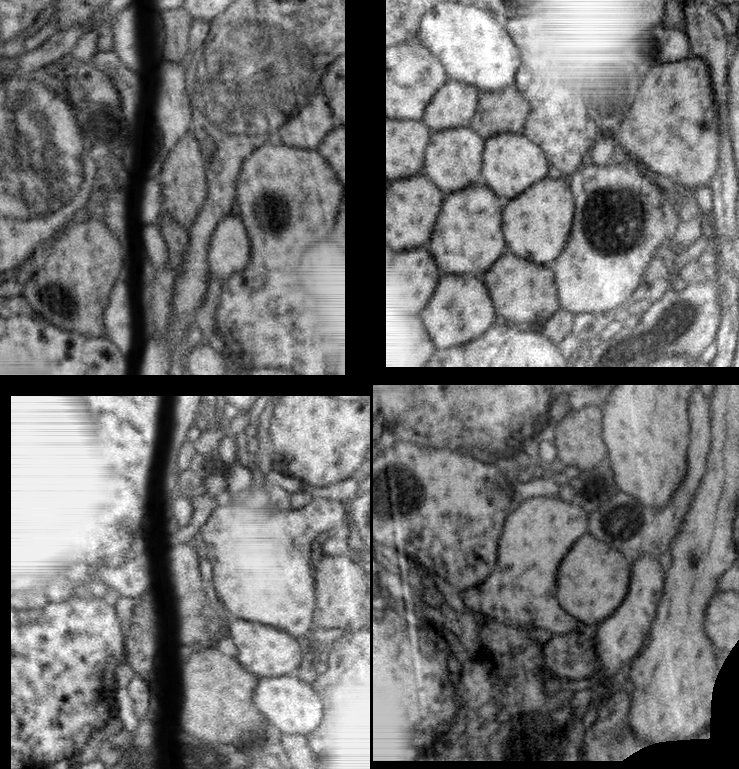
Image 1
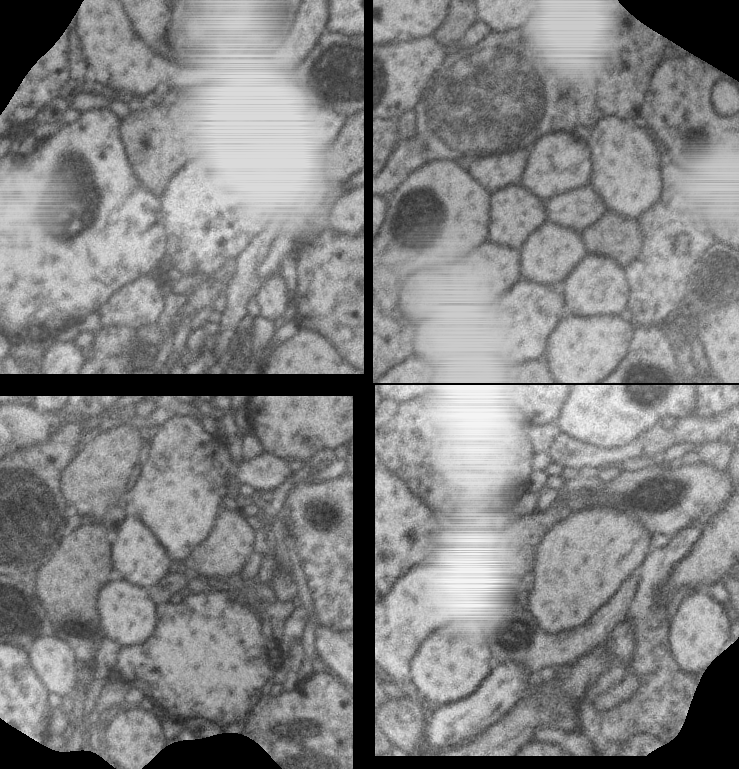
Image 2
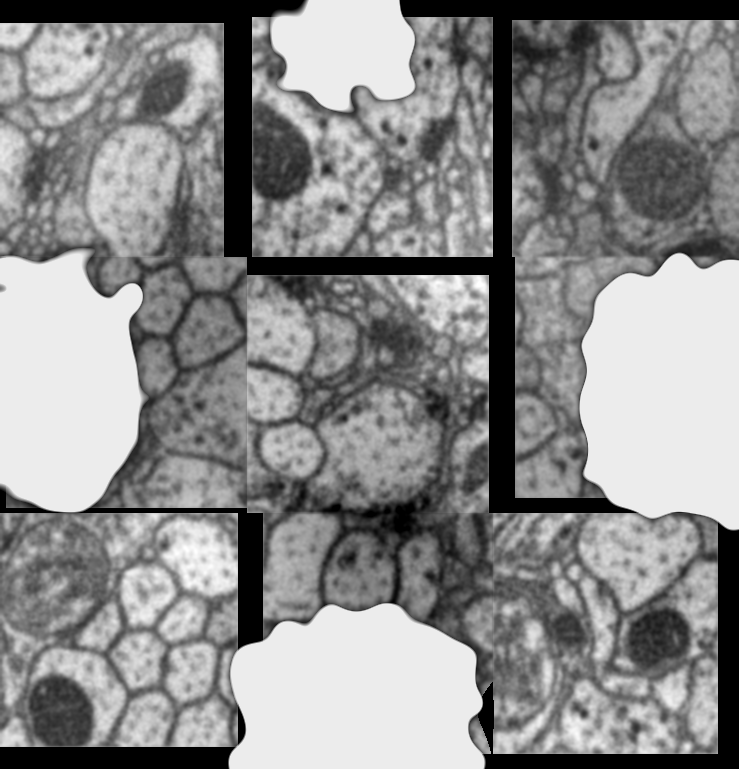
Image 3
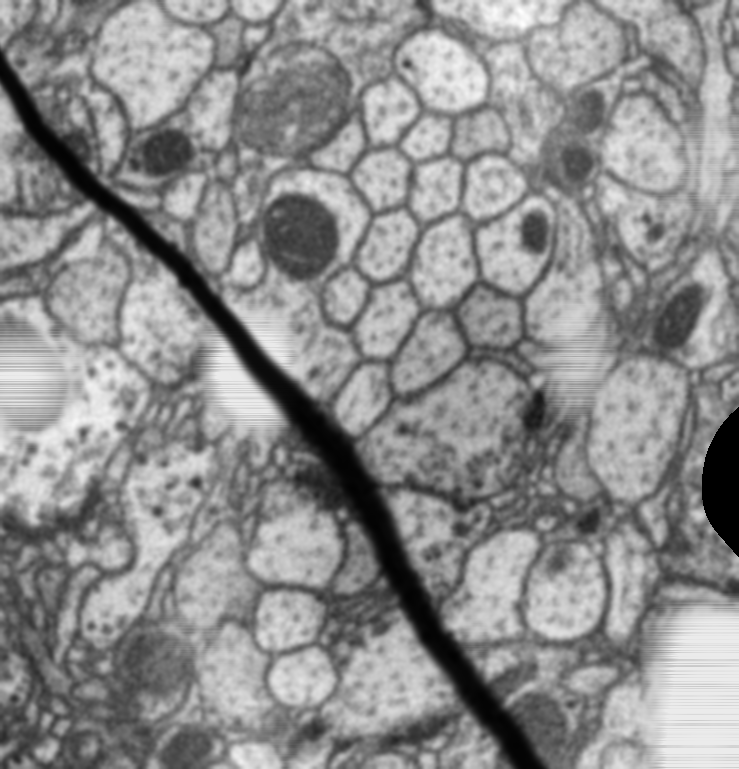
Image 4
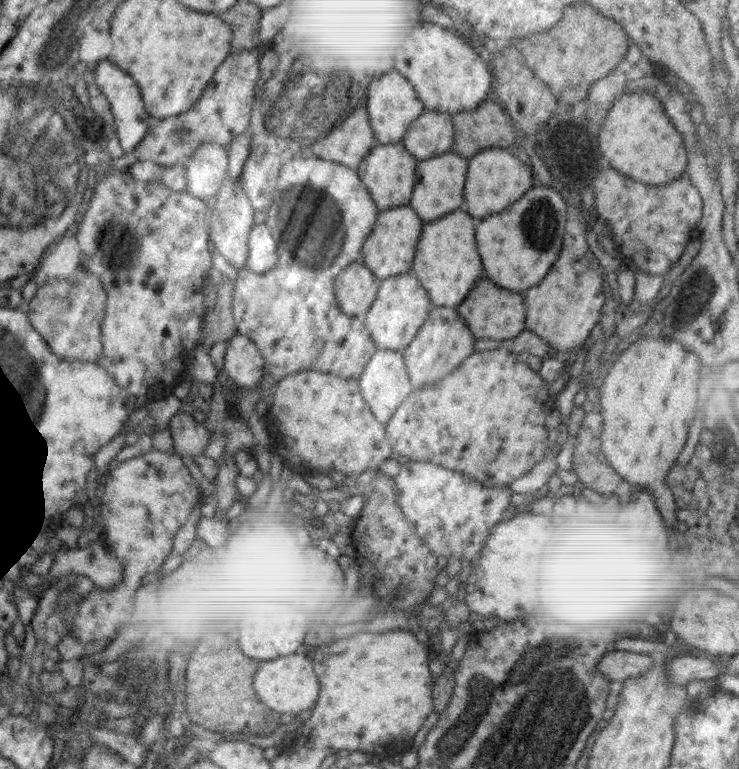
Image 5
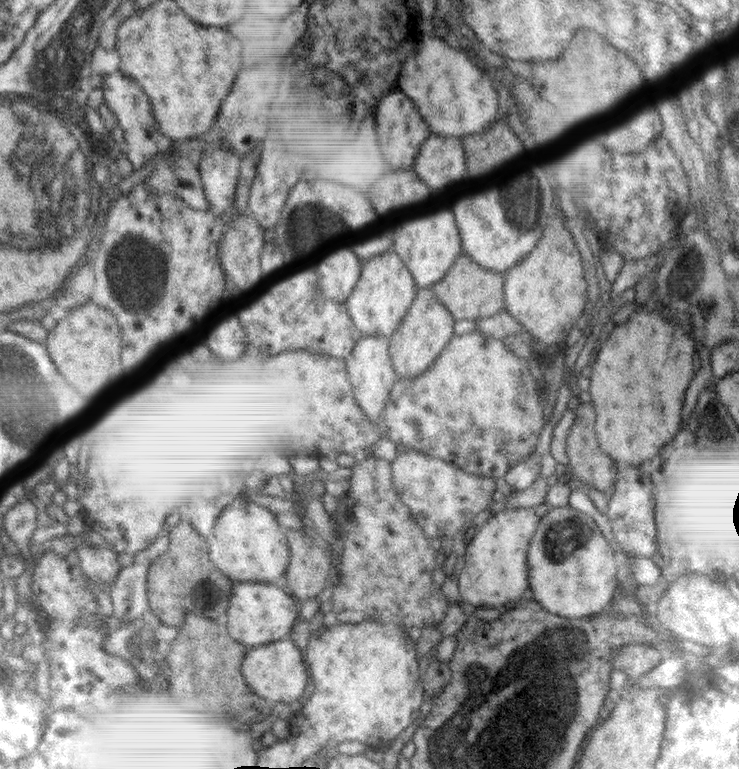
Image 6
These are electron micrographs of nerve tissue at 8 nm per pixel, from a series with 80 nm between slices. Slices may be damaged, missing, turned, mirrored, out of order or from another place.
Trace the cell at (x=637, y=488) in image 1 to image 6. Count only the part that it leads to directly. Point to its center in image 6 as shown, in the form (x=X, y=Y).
(x=637, y=387)

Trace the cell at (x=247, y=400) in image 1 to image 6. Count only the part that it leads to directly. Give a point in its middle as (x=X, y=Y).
(x=228, y=338)

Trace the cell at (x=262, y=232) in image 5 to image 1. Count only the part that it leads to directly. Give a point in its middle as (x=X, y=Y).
(x=230, y=253)

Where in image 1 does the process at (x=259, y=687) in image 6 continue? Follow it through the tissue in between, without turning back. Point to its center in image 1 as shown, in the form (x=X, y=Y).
(x=286, y=700)

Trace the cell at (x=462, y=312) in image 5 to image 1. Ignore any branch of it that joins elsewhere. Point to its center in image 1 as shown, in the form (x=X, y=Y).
(x=523, y=291)

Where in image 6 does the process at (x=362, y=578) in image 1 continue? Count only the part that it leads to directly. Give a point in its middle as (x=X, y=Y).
(x=308, y=575)

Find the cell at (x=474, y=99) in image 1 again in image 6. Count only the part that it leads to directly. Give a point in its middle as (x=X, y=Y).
(x=442, y=160)

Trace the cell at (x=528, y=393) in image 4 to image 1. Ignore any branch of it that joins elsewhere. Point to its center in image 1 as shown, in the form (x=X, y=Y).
(x=495, y=395)

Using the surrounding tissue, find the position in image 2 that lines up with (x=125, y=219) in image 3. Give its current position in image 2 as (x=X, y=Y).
(x=563, y=577)

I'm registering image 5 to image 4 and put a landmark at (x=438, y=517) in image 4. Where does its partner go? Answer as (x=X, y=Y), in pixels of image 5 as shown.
(x=467, y=495)

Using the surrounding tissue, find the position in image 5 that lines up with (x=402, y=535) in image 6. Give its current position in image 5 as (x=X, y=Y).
(x=409, y=546)

